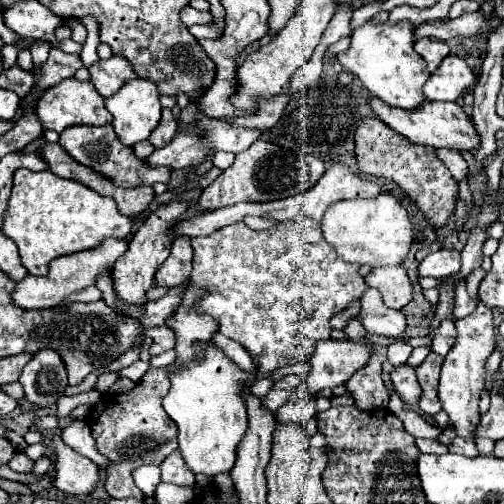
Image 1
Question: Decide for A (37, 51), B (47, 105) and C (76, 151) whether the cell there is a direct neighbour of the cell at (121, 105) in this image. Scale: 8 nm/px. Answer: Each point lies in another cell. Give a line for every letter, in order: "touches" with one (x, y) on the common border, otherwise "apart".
A: apart
B: touches (107, 110)
C: touches (118, 136)

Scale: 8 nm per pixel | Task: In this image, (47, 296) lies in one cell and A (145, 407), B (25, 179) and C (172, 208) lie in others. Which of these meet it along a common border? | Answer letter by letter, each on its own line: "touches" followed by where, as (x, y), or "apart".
A: apart
B: touches (73, 253)
C: touches (121, 255)

